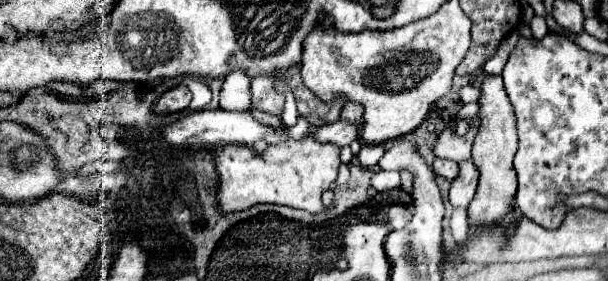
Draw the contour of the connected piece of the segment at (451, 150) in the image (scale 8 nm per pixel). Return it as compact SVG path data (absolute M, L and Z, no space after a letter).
M463 104L447 128L437 138L433 152L437 158L465 162L471 158L475 132L479 130L479 104Z

